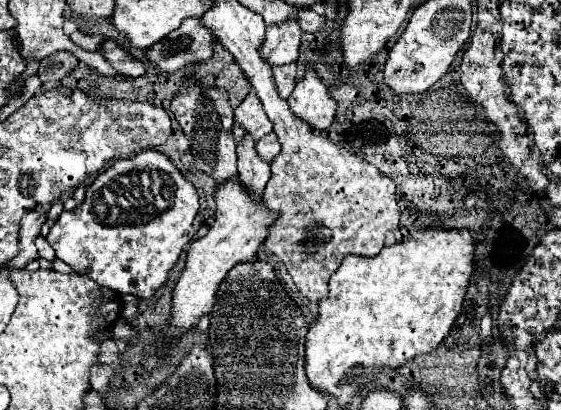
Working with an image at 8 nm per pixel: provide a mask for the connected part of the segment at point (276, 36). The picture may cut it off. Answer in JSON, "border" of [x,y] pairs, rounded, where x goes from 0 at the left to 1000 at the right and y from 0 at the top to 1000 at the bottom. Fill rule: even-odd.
{"border":[[[508,51],[501,61],[476,66],[472,100],[462,115],[465,144],[483,163],[501,163],[529,149],[537,110],[537,71],[526,51]]]}

